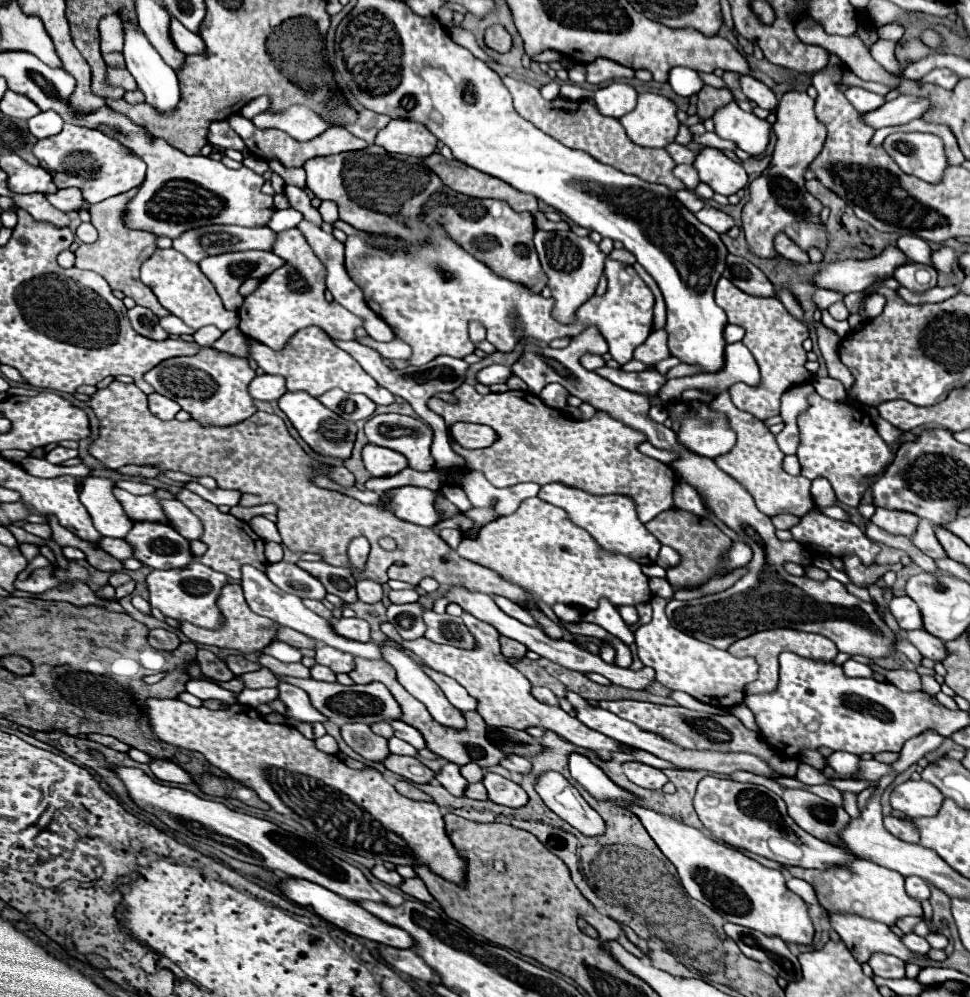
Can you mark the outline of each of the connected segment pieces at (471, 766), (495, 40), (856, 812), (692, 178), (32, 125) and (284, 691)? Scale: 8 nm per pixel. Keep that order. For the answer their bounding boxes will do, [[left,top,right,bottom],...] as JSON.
[[461,763,483,783],[485,25,511,53],[843,793,860,818],[673,165,699,189],[27,111,63,139],[279,683,327,725]]

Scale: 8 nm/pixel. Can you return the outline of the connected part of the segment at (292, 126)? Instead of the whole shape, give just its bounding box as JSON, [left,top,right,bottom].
[253,107,329,141]

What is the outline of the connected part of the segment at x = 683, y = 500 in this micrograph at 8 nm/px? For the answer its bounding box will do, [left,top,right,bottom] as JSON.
[673,481,709,517]

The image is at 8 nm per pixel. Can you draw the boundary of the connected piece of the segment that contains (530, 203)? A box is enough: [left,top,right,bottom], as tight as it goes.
[423,153,537,211]

